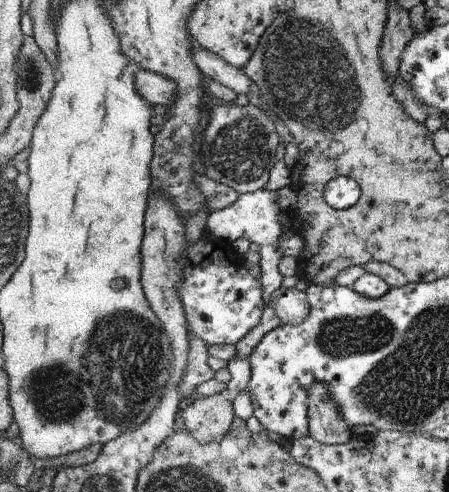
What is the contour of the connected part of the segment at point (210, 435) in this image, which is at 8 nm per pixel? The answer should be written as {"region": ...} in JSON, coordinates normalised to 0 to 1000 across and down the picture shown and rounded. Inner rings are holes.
{"region":[[[497,799],[439,809],[408,833],[408,858],[448,902],[490,896],[512,876],[519,827]]]}

